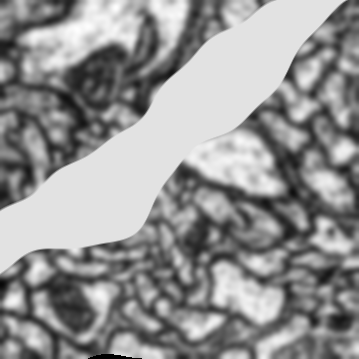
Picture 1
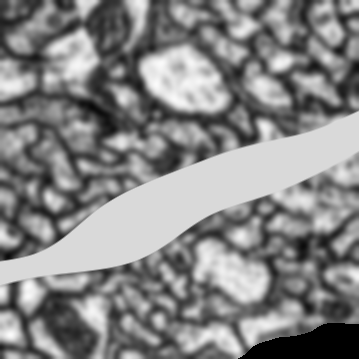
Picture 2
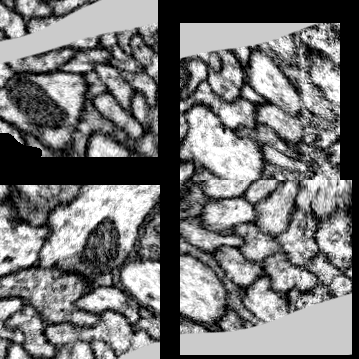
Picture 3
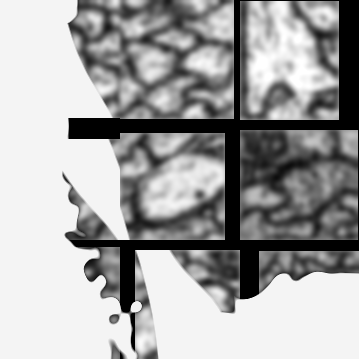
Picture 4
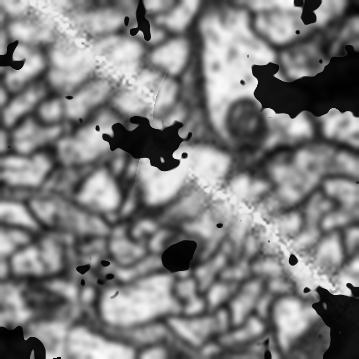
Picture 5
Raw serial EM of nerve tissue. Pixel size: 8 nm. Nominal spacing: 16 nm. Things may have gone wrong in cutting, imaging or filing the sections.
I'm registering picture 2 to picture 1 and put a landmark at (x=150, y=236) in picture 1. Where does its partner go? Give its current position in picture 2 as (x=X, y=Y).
(x=110, y=188)

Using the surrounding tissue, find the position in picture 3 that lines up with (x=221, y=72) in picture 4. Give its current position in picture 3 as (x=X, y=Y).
(x=217, y=220)

